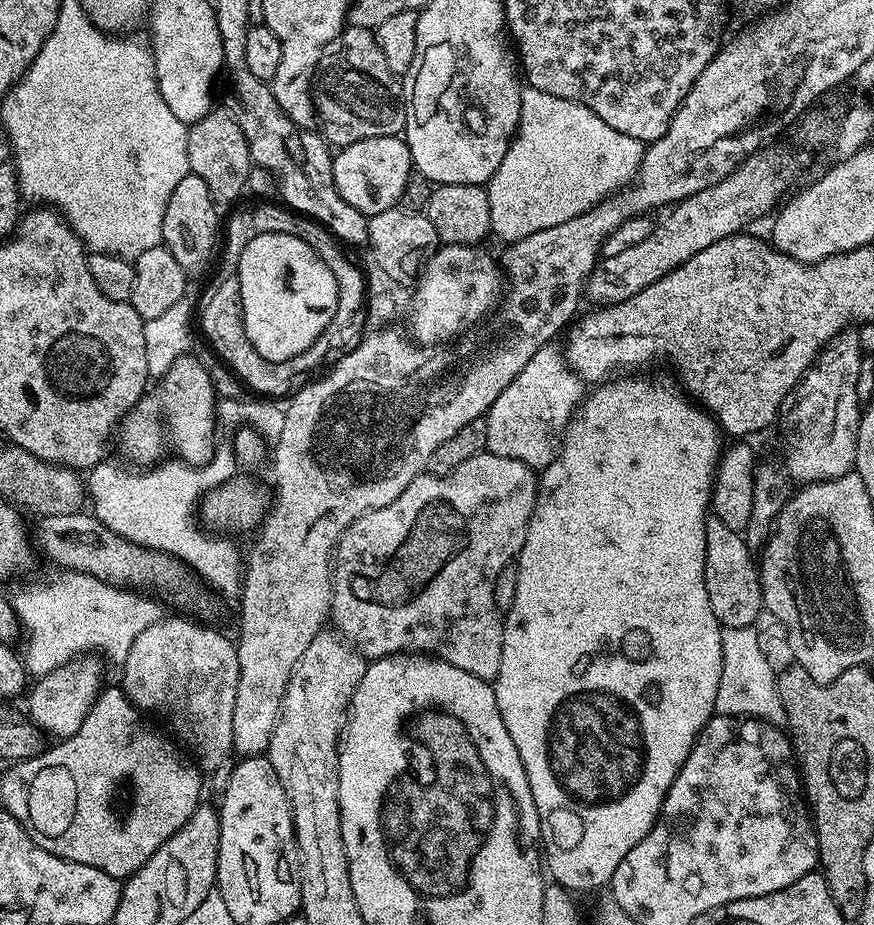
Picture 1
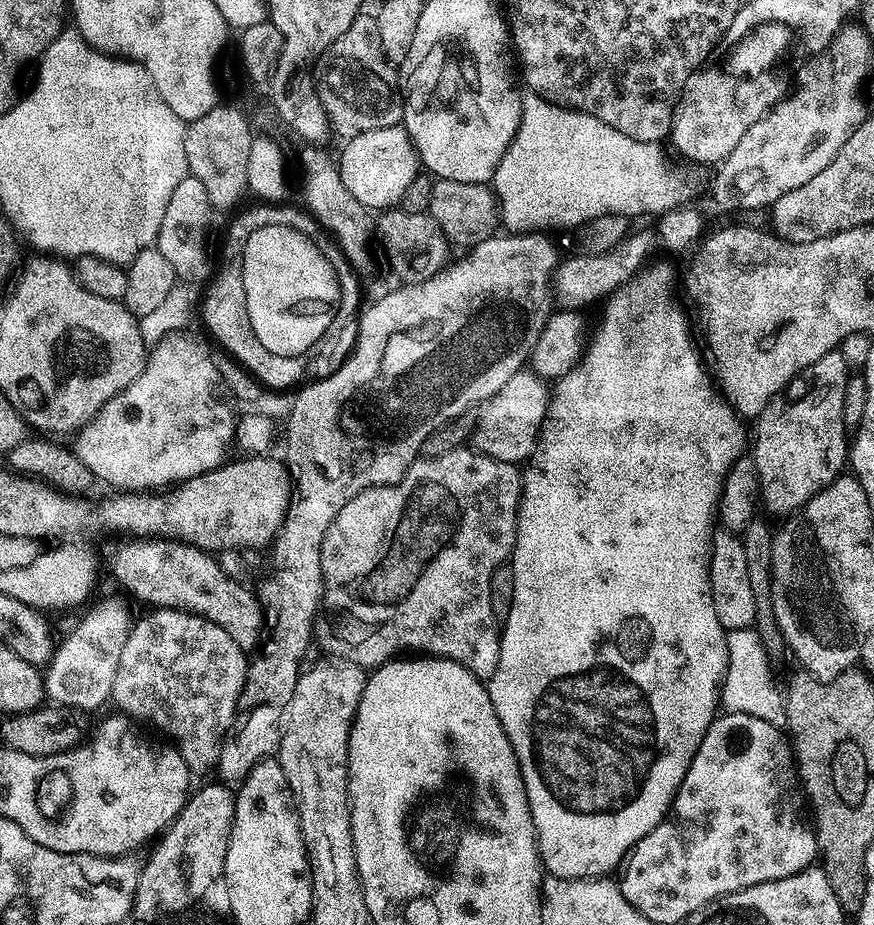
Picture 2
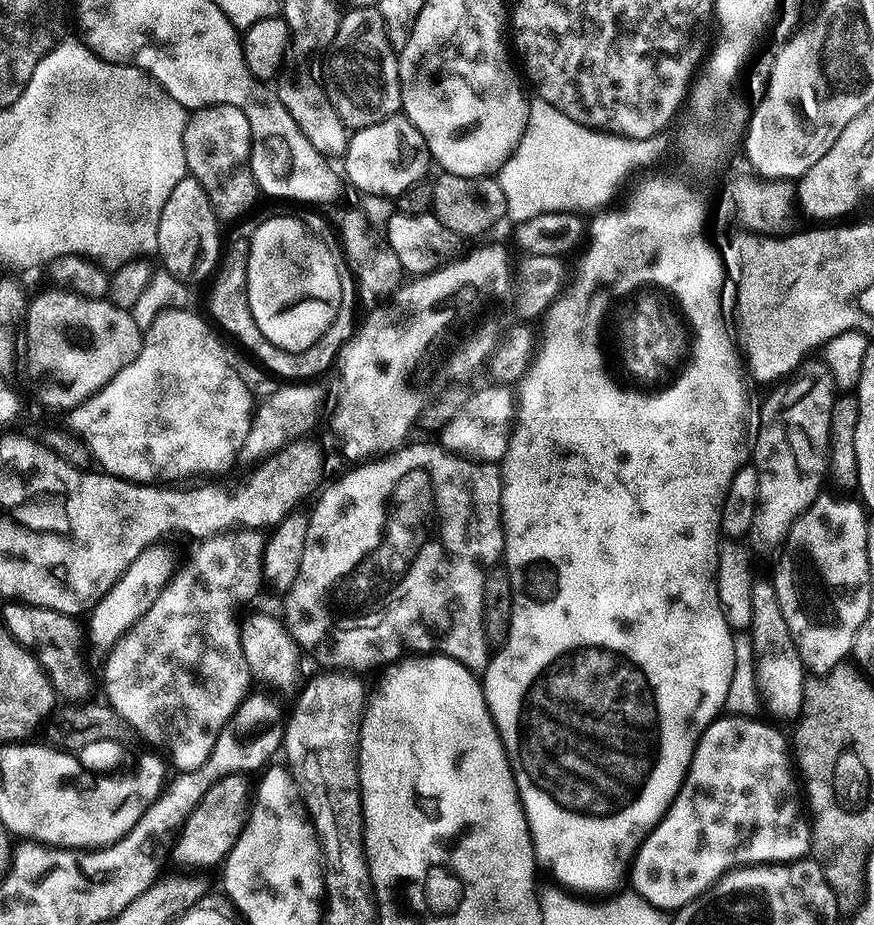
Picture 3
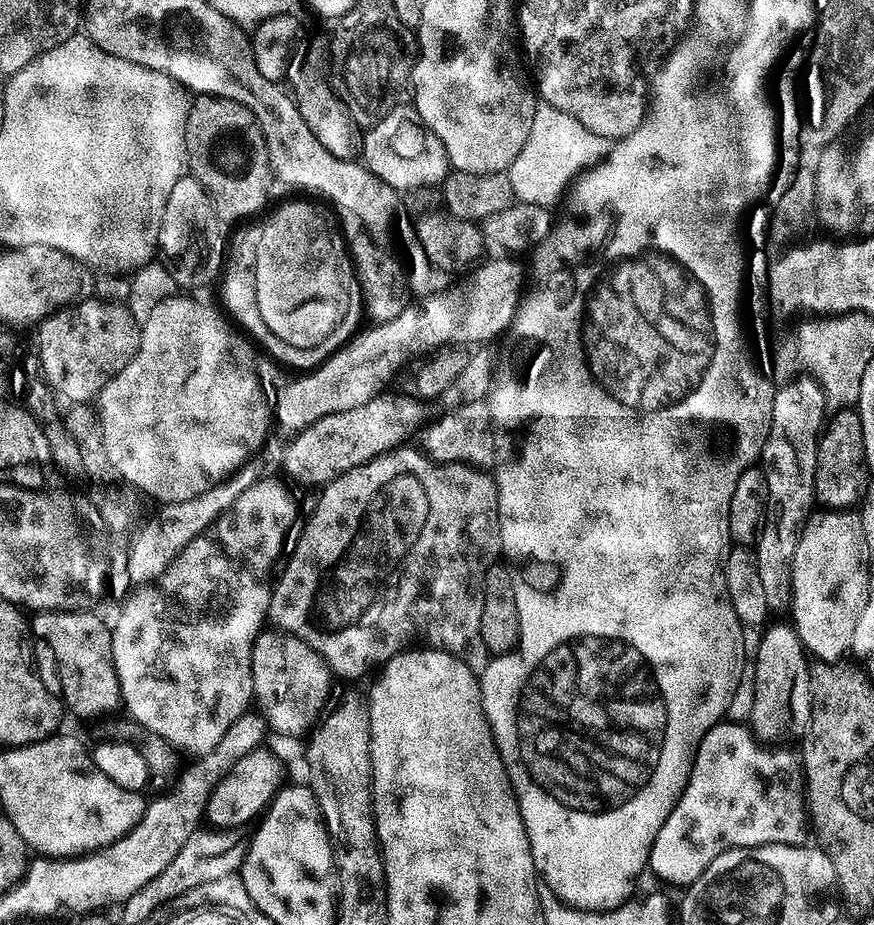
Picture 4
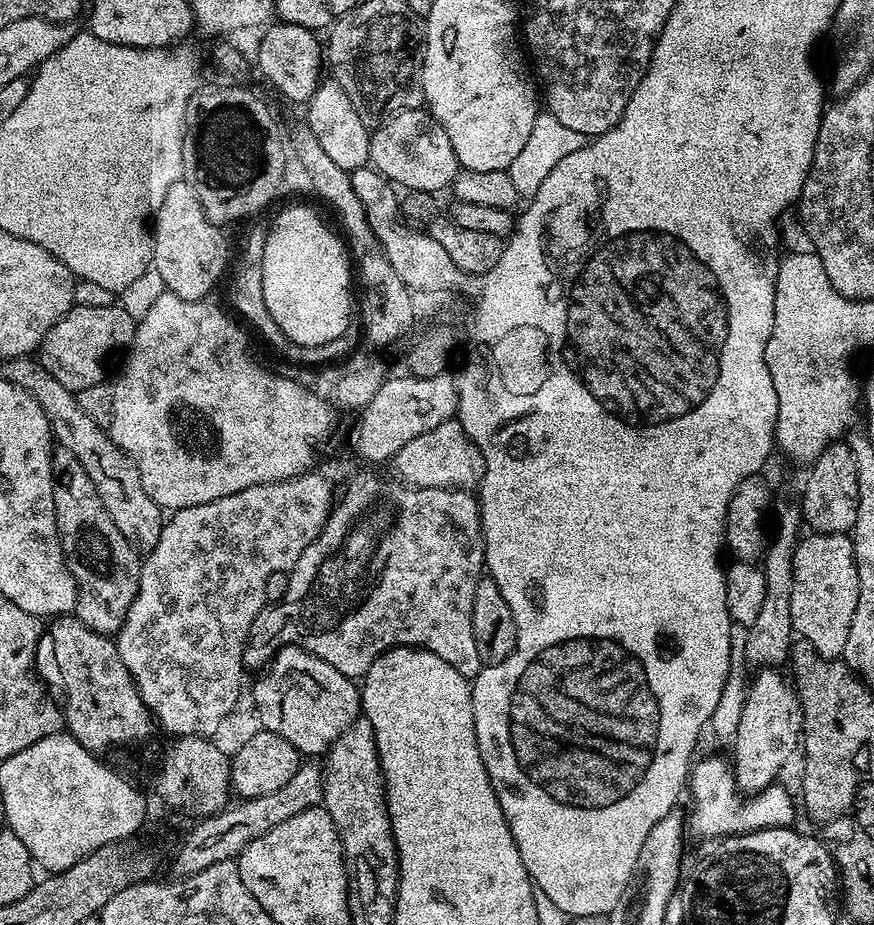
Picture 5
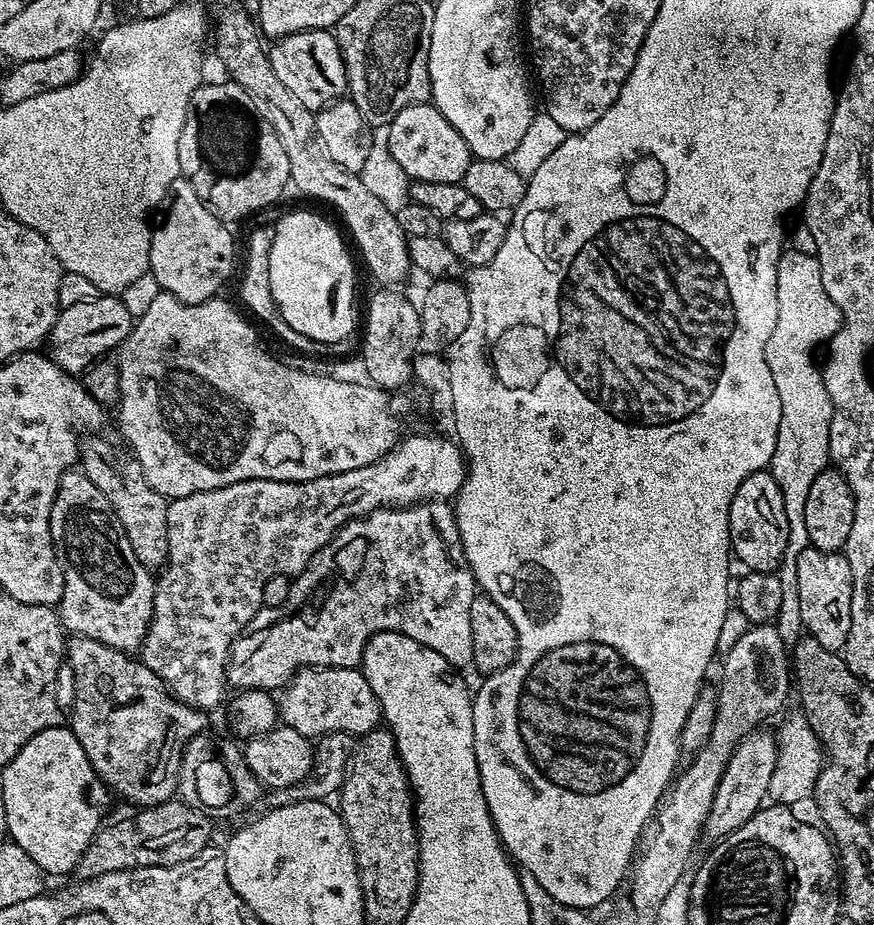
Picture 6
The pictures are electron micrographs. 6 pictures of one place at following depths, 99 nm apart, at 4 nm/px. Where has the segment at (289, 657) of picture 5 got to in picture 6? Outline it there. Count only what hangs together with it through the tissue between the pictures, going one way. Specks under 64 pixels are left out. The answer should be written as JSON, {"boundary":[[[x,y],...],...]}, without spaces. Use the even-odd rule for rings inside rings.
{"boundary":[[[302,668],[278,696],[278,716],[298,734],[319,738],[327,732],[349,732],[359,738],[381,727],[380,703],[360,668]]]}

